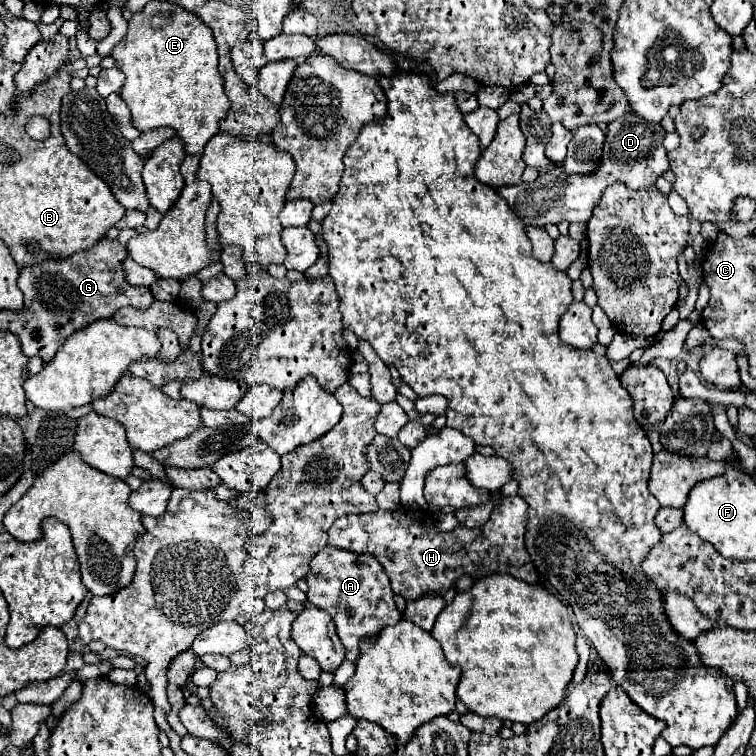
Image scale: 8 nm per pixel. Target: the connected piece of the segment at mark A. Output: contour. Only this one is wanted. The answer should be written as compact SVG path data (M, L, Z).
M325 546L311 560L311 570L305 580L309 584L307 600L331 614L349 662L357 662L357 658L361 656L361 640L375 638L381 628L397 624L403 618L395 606L391 582L387 580L387 574L383 572L379 560L371 554L355 554L349 550Z

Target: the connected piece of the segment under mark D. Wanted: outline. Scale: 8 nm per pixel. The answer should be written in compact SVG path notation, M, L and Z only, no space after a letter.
M623 116L607 126L607 138L603 142L603 156L599 168L587 176L567 174L561 166L553 166L543 172L535 182L521 182L515 186L499 188L499 196L507 200L511 210L531 226L547 226L567 222L587 222L591 210L601 200L603 190L609 184L623 182L631 190L643 190L657 182L657 178L669 170L667 152L663 146L665 130L661 124L649 124L641 118Z

